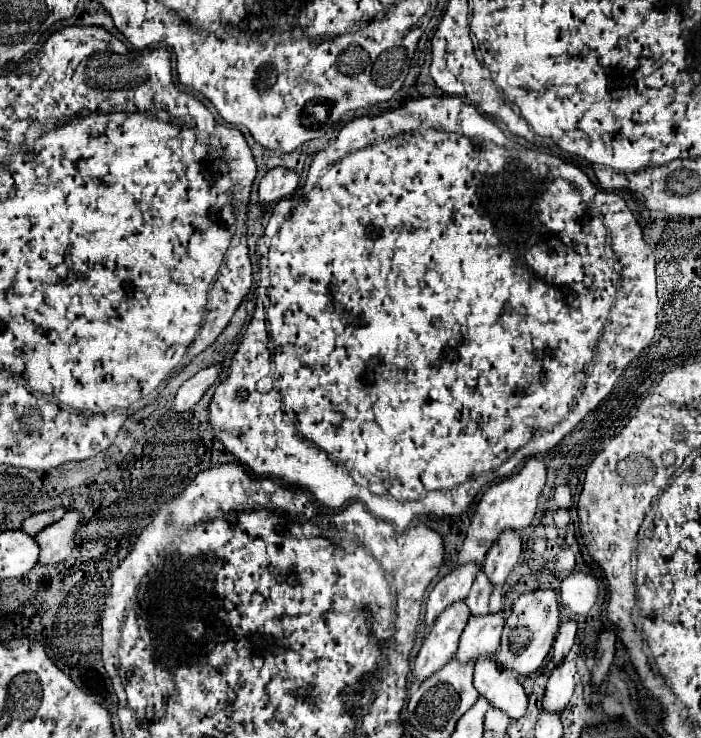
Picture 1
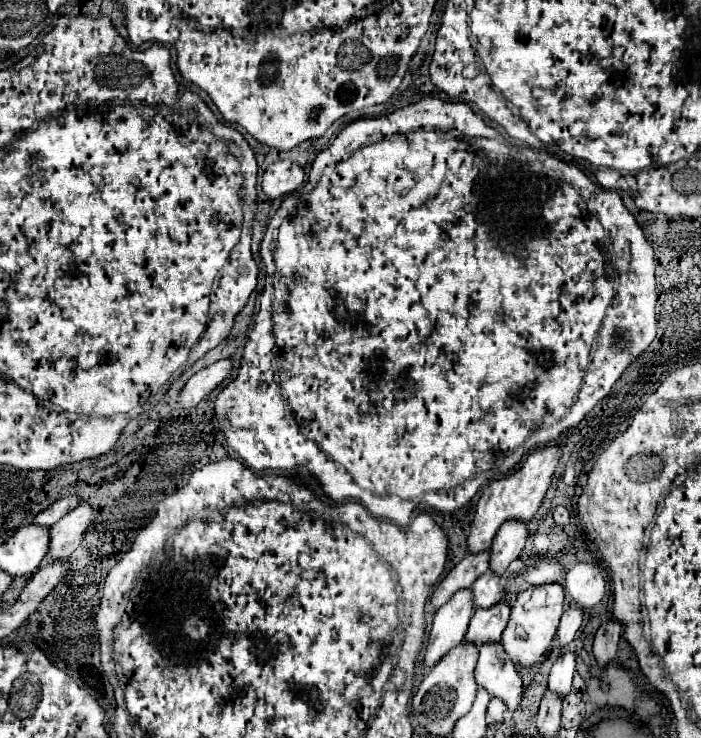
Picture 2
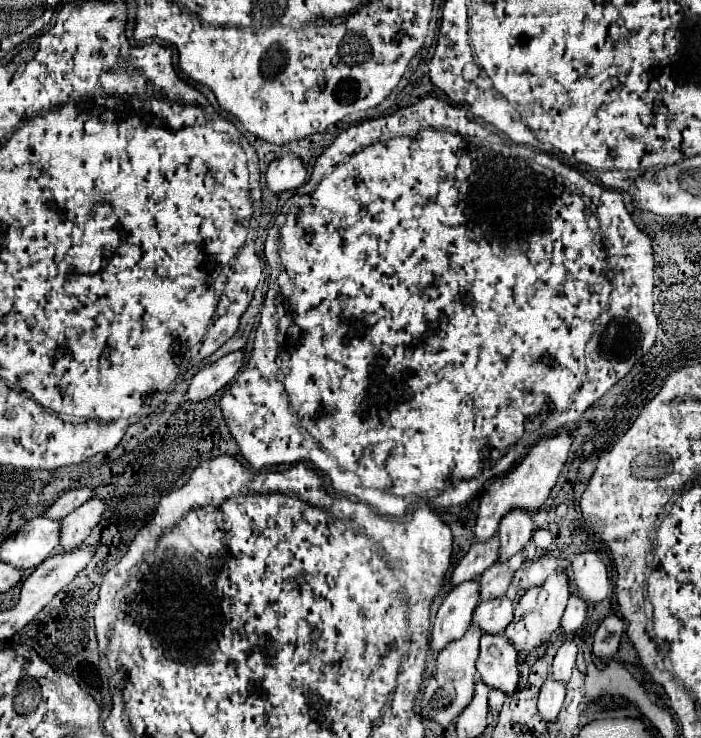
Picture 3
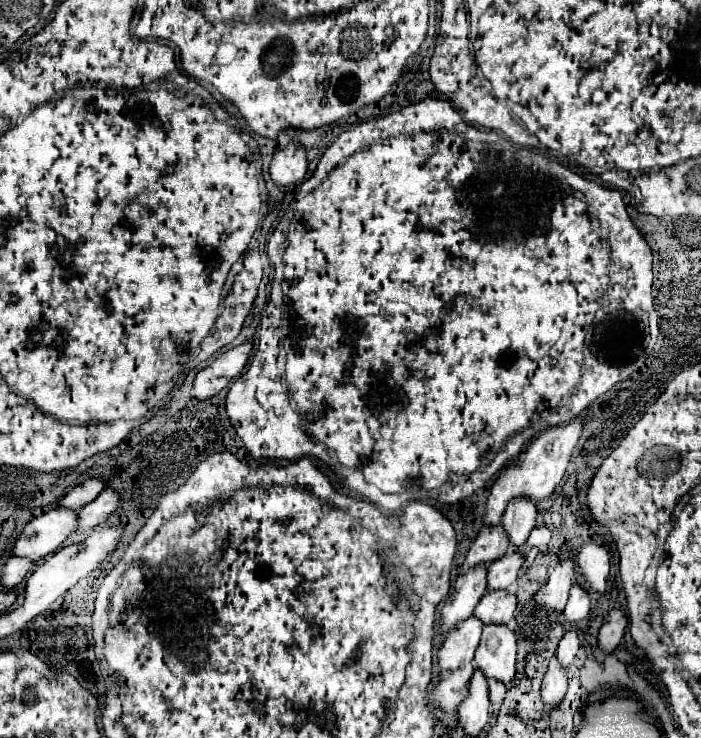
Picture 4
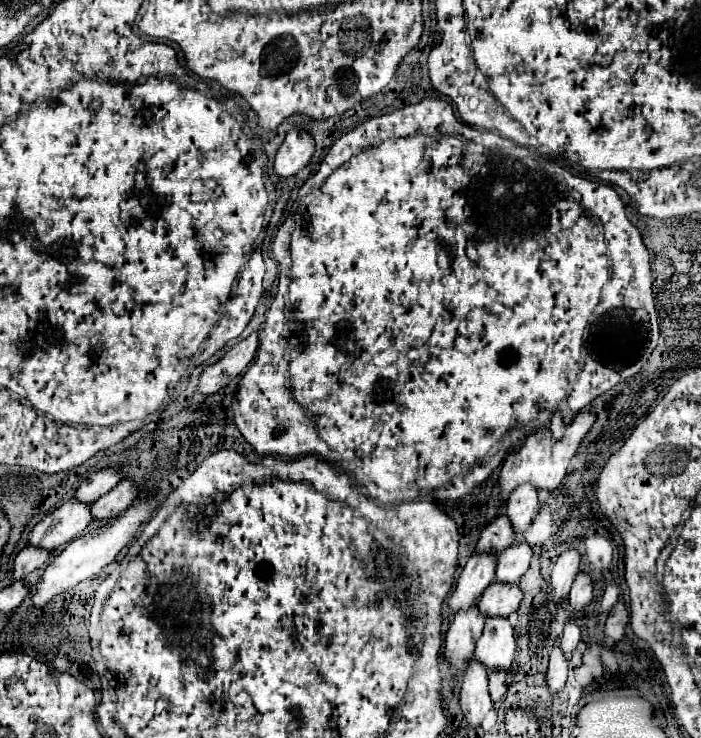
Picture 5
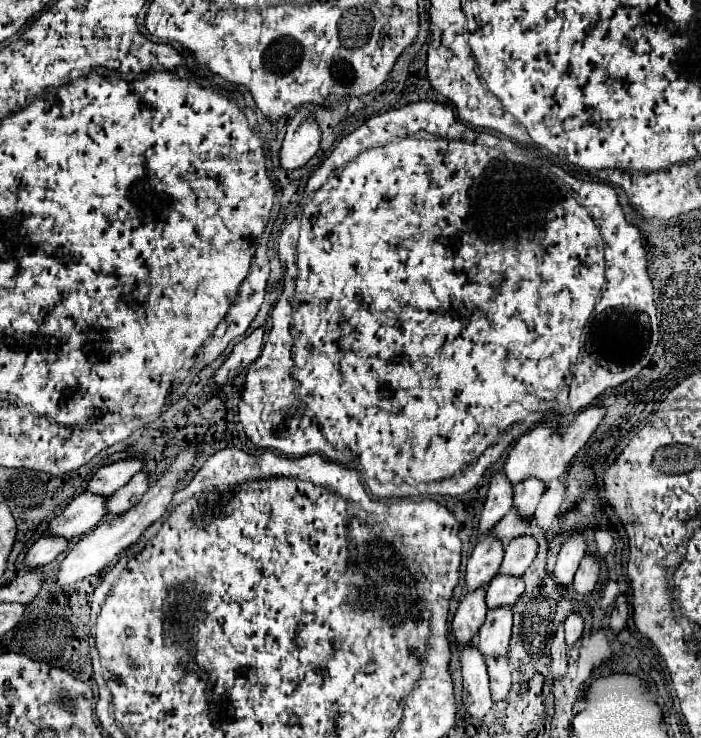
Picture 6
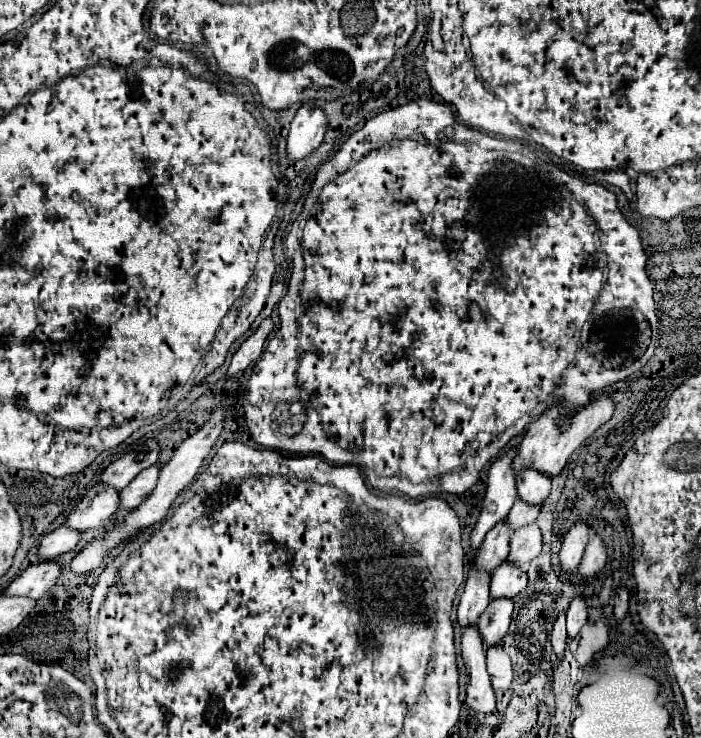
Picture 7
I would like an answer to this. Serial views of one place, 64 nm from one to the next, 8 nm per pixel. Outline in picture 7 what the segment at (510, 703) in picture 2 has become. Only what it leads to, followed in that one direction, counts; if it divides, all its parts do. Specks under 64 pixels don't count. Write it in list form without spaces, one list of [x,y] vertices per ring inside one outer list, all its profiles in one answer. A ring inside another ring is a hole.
[[[494,598],[488,604],[488,608],[480,614],[478,628],[482,632],[486,646],[502,642],[512,620],[512,610],[514,610],[514,602],[510,598]]]

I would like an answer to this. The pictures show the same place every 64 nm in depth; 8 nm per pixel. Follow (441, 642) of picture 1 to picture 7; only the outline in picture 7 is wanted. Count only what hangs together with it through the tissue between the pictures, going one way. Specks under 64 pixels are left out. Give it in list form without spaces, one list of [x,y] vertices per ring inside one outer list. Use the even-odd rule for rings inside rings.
[[[500,520],[480,546],[480,552],[476,554],[476,568],[494,572],[510,552],[510,534],[512,530],[506,526],[506,520]]]

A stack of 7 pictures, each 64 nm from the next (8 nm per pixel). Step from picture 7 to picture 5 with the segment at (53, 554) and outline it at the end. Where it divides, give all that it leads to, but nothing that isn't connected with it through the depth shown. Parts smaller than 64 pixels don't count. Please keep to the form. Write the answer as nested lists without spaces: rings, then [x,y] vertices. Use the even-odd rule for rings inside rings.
[[[26,546],[14,560],[14,578],[20,580],[24,578],[28,572],[32,570],[40,570],[44,564],[48,564],[52,556],[52,550],[44,550],[44,548],[36,548],[36,546]]]

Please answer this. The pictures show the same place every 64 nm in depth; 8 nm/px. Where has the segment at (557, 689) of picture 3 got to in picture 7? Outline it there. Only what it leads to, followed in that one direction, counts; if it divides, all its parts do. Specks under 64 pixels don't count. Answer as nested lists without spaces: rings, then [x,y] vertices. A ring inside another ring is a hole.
[[[562,610],[562,612],[556,616],[556,620],[554,620],[554,628],[552,628],[552,636],[550,636],[554,654],[556,654],[558,658],[562,658],[562,654],[564,654],[566,638],[568,638],[568,634],[566,634],[566,610]]]

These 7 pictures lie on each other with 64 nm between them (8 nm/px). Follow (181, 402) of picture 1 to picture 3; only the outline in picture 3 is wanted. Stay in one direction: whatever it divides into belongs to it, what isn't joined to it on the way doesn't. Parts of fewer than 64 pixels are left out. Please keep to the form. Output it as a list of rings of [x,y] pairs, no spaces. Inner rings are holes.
[[[236,350],[204,366],[190,382],[190,388],[186,394],[188,400],[202,402],[214,396],[218,390],[226,388],[232,382],[232,378],[238,374],[238,370],[242,368],[242,358],[244,358],[244,350]]]

